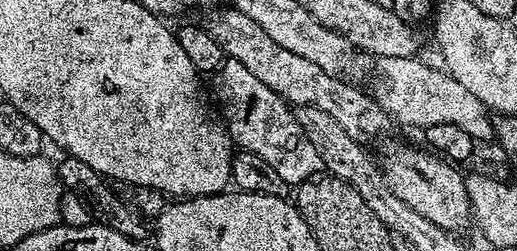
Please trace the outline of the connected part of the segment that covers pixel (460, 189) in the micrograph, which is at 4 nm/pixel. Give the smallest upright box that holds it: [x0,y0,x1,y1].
[383,147,473,232]

